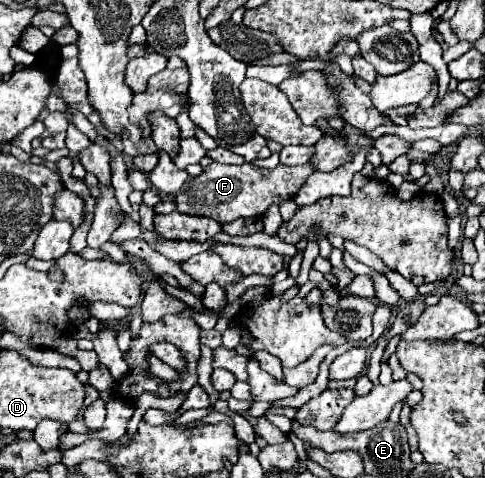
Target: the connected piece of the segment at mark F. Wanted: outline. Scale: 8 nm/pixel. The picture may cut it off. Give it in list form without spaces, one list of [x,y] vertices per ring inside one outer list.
[[[213,162],[209,164],[201,176],[189,180],[183,190],[175,196],[177,210],[197,216],[211,216],[221,224],[233,222],[237,218],[257,218],[261,216],[269,204],[277,204],[279,198],[293,198],[295,192],[301,188],[303,180],[313,172],[309,164],[303,166],[283,166],[279,164],[271,170],[269,176],[261,176],[251,164],[243,166],[227,166]]]

